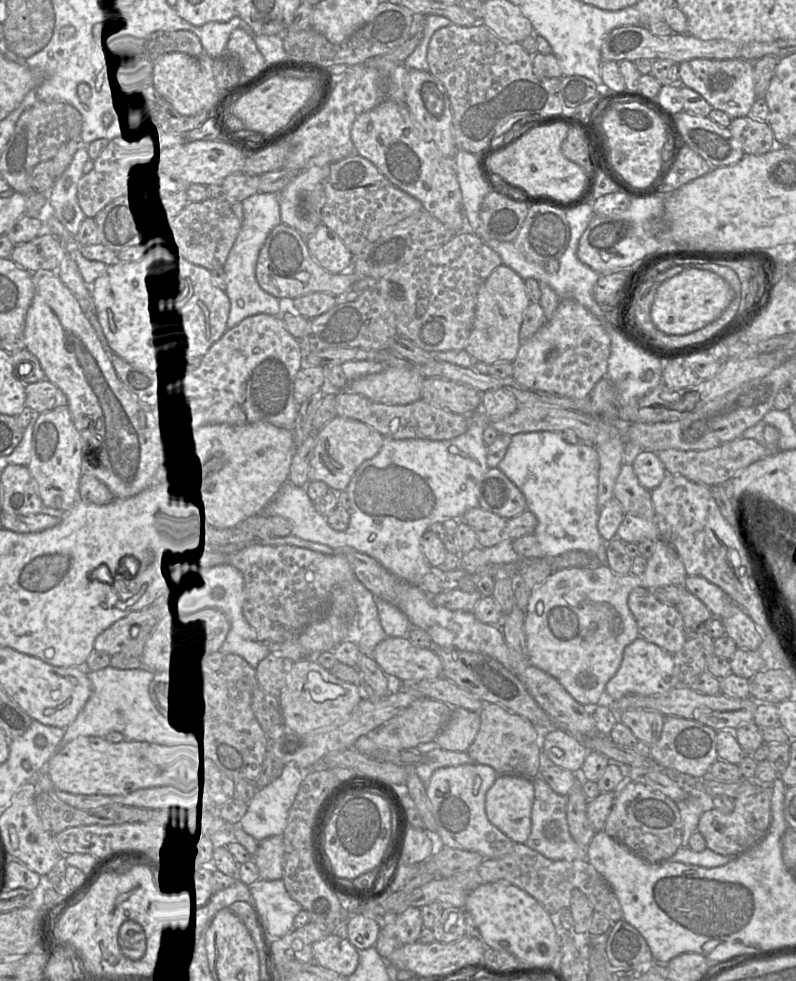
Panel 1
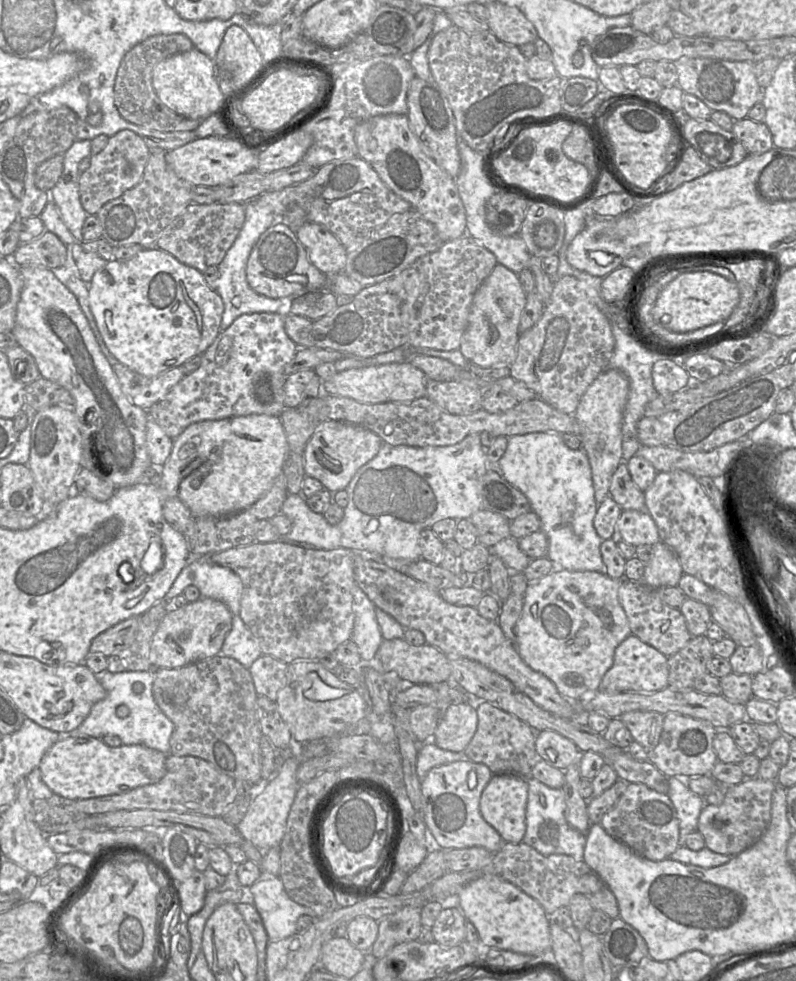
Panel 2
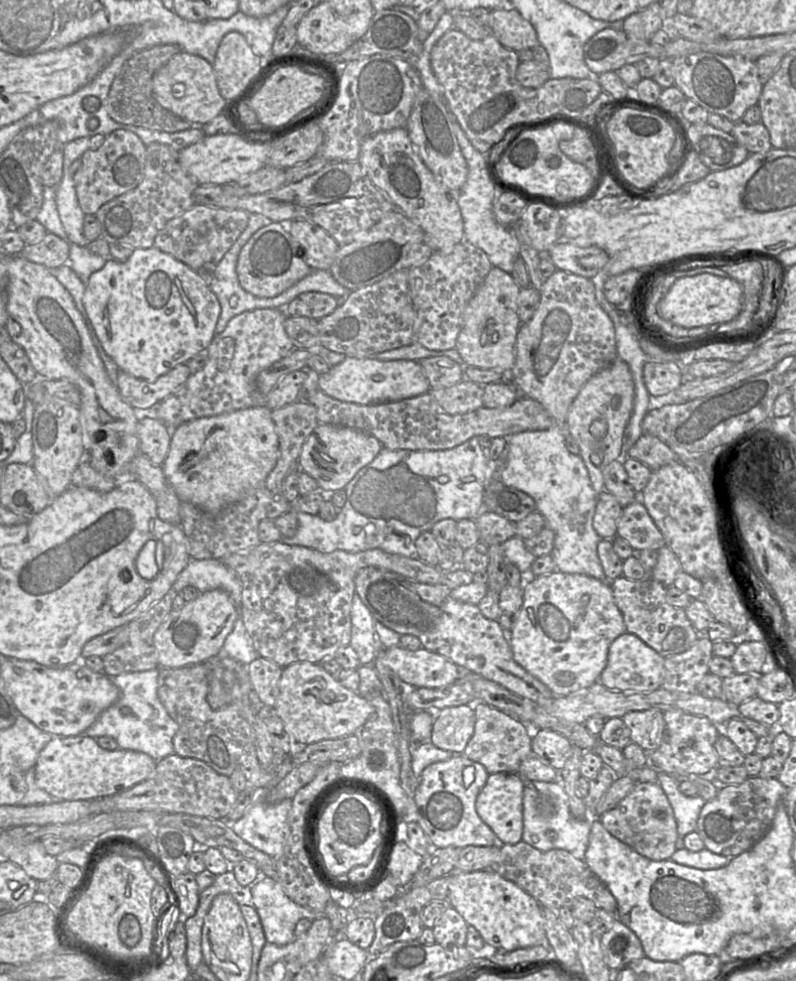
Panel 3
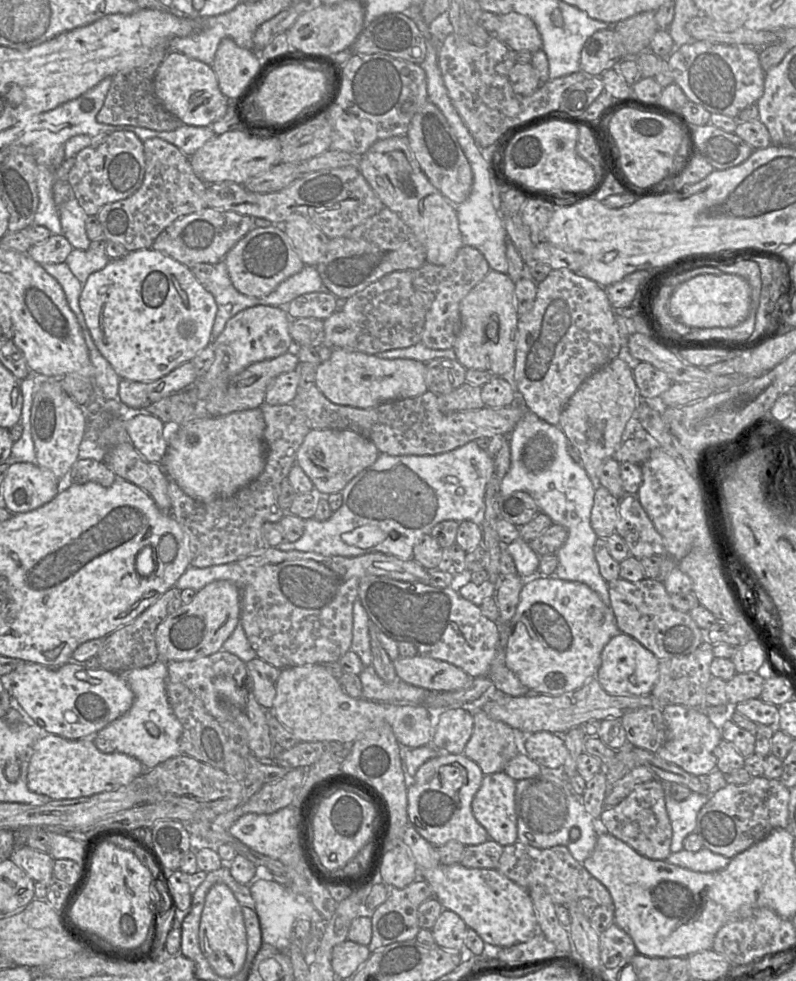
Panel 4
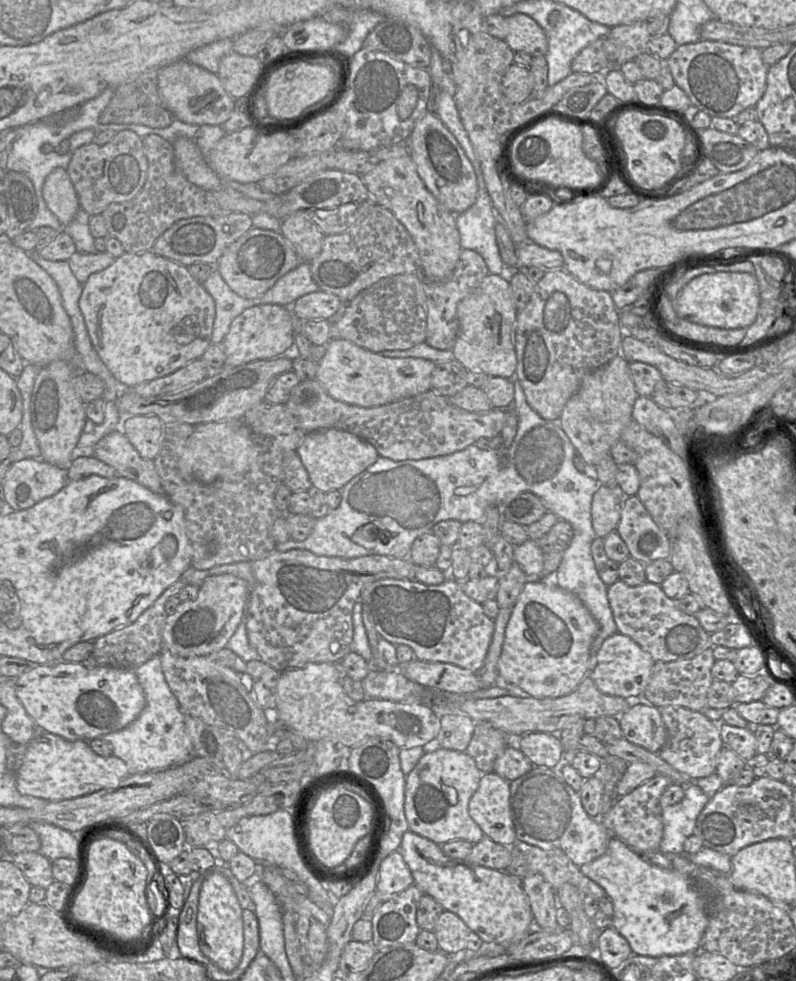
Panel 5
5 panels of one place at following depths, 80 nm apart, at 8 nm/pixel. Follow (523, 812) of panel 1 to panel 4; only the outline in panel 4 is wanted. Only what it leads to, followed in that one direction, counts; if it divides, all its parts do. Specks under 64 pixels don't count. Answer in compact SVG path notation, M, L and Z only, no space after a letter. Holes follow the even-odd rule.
M504 771L484 775L482 784L475 794L471 808L476 820L486 829L489 839L503 847L517 841L517 816L515 804L516 780Z

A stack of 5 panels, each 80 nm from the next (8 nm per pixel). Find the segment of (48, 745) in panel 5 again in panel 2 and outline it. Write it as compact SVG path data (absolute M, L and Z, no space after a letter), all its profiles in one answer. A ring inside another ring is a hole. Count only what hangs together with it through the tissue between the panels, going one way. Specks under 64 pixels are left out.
M91 736L61 737L43 756L39 769L43 782L56 795L82 800L123 794L140 786L155 784L166 774L167 755L143 745L107 746Z

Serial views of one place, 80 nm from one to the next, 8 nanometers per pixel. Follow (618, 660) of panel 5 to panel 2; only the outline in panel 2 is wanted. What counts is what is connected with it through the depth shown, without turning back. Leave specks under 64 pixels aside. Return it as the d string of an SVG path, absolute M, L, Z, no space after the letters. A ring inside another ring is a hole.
M630 635L616 648L613 665L602 678L599 689L607 693L653 693L667 686L668 657L635 635Z

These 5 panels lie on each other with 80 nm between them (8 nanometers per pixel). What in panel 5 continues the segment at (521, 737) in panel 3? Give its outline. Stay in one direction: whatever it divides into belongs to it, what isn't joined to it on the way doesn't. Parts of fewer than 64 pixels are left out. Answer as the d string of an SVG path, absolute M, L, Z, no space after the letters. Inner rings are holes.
M475 722L475 729L468 745L468 753L482 773L491 773L494 763L511 744L511 737L496 729L489 722Z

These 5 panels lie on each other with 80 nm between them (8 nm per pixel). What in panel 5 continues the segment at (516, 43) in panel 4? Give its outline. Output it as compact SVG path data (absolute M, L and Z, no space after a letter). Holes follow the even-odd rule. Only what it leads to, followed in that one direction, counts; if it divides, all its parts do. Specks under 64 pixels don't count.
M517 13L507 18L508 32L504 39L513 52L522 51L532 57L545 56L548 42L543 29L531 17Z

